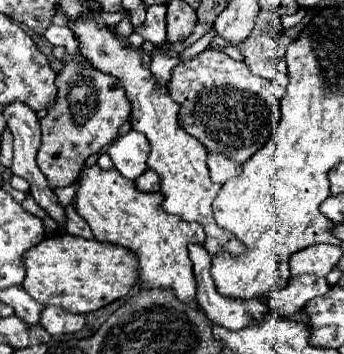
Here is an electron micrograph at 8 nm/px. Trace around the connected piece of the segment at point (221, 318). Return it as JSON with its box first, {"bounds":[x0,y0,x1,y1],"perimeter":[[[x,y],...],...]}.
{"bounds":[189,243,269,331],"perimeter":[[[191,243],[189,253],[191,253],[191,261],[193,261],[193,273],[195,273],[195,279],[197,279],[197,301],[199,301],[199,305],[203,307],[207,319],[213,321],[213,325],[225,327],[225,329],[229,329],[229,331],[239,331],[239,329],[243,329],[243,327],[257,325],[259,321],[265,319],[265,315],[269,313],[269,307],[267,307],[263,301],[259,301],[259,299],[235,301],[235,299],[221,297],[221,295],[217,293],[215,283],[213,283],[213,277],[211,277],[211,273],[209,273],[209,271],[211,271],[211,257],[209,257],[209,253],[205,251],[205,247]]]}

